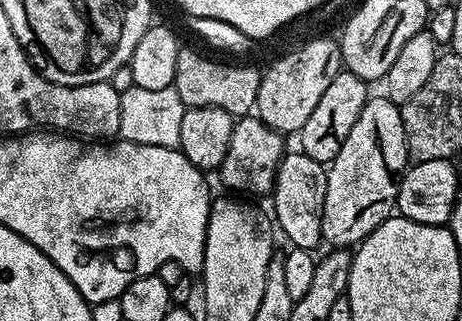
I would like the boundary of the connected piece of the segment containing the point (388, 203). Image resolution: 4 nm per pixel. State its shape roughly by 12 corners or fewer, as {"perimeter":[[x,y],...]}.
{"perimeter":[[366,100],[329,162],[322,240],[357,246],[395,212],[402,110]]}

